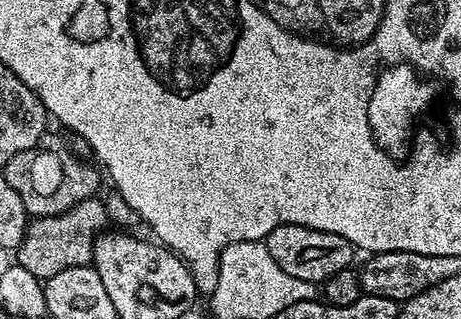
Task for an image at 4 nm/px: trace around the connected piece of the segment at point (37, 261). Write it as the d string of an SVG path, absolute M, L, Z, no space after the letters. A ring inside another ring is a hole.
M82 199L77 203L79 205L63 217L42 215L29 222L26 238L16 250L17 264L22 265L25 271L36 278L49 279L66 266L83 264L84 259L91 256L90 238L95 232L94 227L105 223L106 209L98 199Z

